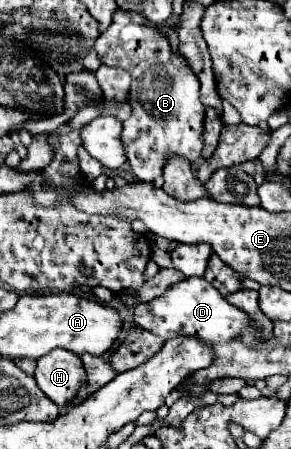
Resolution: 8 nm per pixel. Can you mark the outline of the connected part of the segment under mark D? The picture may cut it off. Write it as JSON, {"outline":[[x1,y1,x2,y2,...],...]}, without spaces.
{"outline":[[199,277,185,279,165,291,161,297,137,305,133,319,139,327,159,335,161,339,199,337,199,341,207,341,213,345,239,341,249,349,265,349,269,343,267,339,259,337,259,327,251,317,247,317,247,313,231,305,213,285,207,285,207,281]]}

